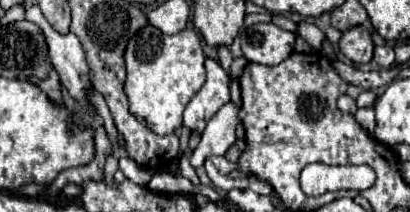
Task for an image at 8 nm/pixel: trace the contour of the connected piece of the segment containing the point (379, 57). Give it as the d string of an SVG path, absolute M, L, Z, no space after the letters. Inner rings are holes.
M376 46L374 48L374 62L382 68L390 68L394 64L394 50L388 50L388 46Z

